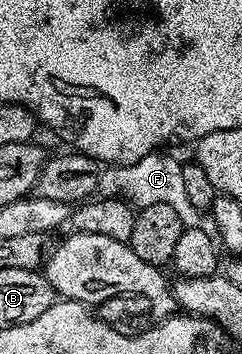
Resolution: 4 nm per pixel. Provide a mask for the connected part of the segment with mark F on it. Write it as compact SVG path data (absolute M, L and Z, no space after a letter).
M156 151L140 158L139 161L106 166L100 175L98 192L105 197L124 197L132 206L143 208L147 205L170 205L178 213L184 228L199 227L212 239L217 239L217 226L210 212L194 205L184 184L184 164L167 151Z

